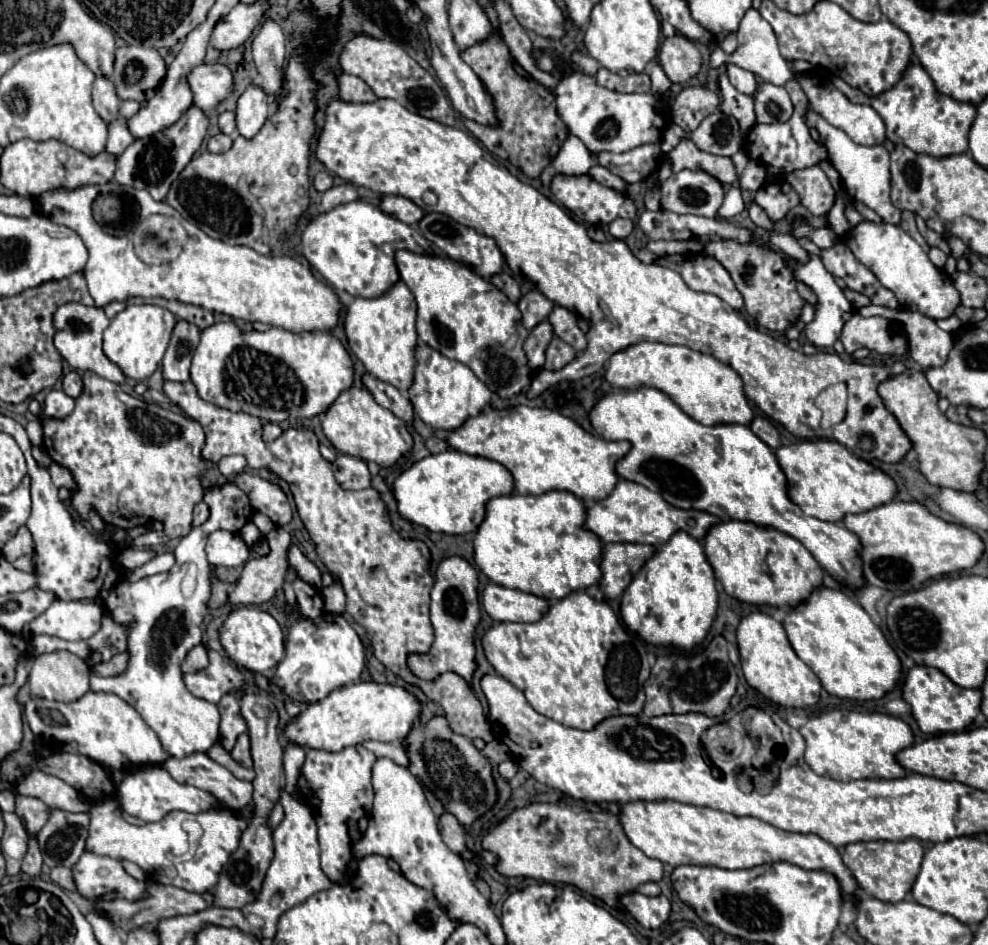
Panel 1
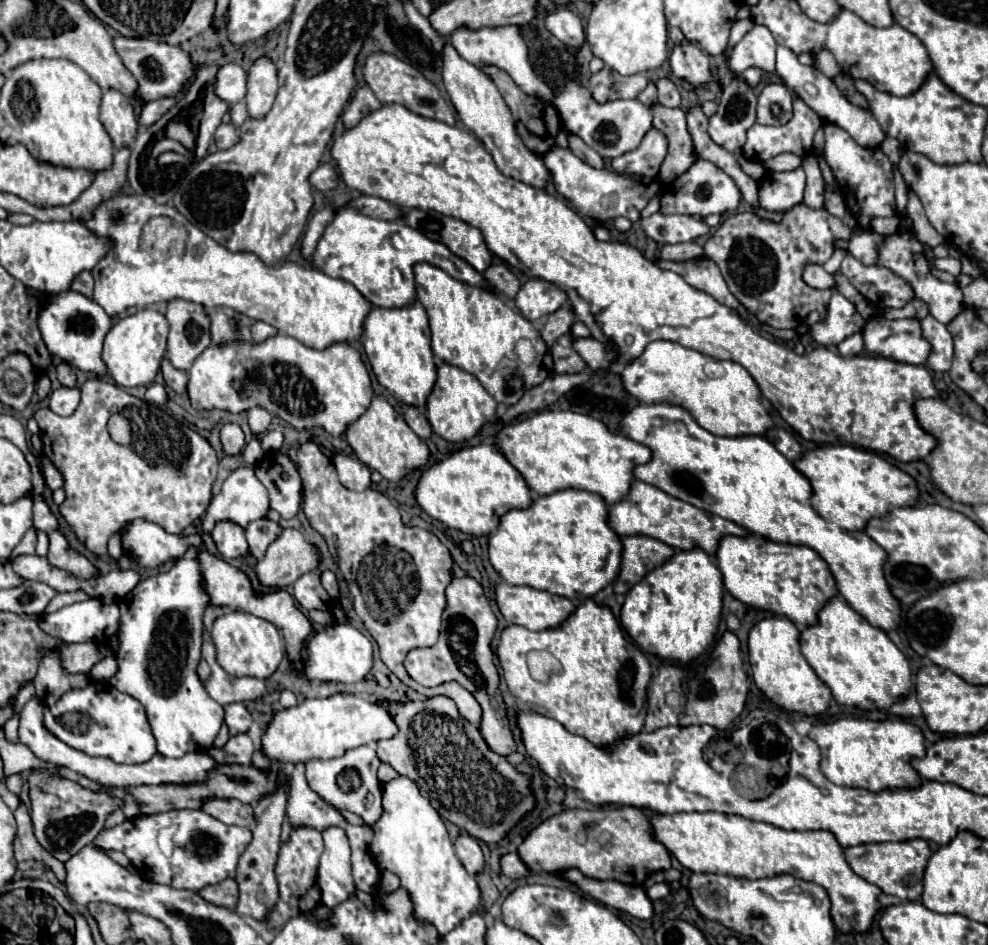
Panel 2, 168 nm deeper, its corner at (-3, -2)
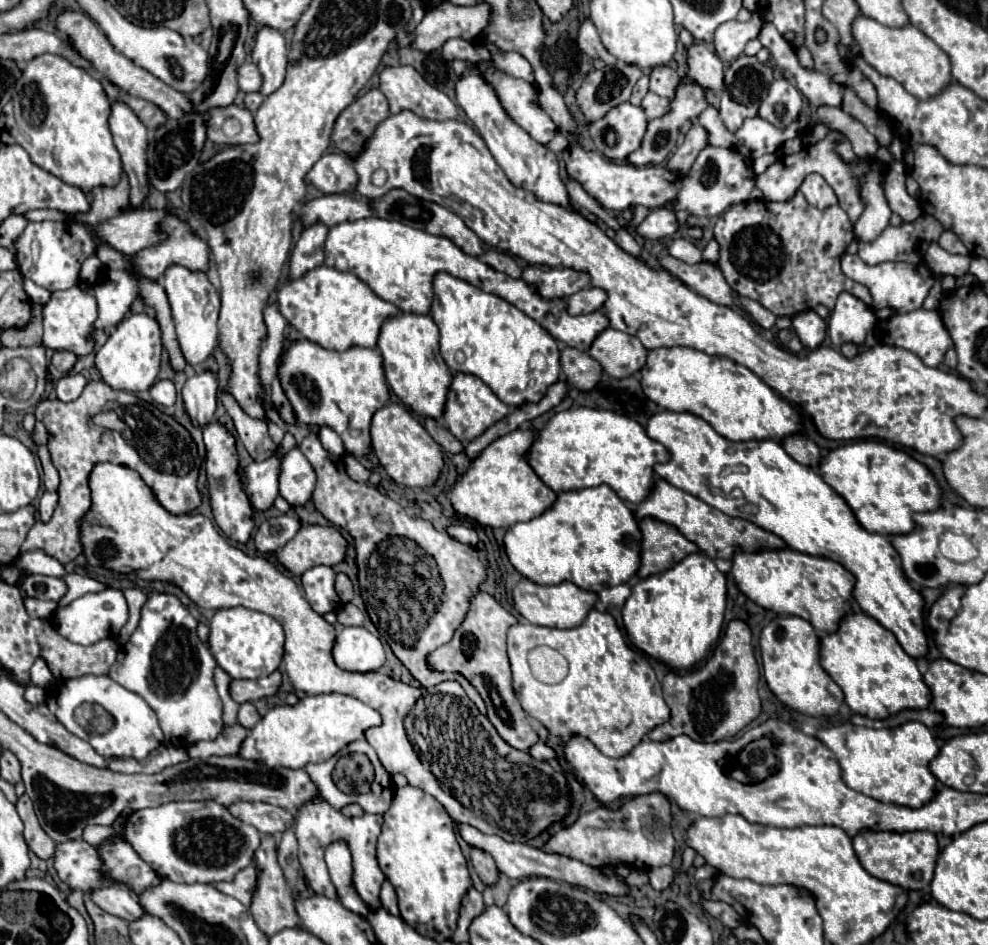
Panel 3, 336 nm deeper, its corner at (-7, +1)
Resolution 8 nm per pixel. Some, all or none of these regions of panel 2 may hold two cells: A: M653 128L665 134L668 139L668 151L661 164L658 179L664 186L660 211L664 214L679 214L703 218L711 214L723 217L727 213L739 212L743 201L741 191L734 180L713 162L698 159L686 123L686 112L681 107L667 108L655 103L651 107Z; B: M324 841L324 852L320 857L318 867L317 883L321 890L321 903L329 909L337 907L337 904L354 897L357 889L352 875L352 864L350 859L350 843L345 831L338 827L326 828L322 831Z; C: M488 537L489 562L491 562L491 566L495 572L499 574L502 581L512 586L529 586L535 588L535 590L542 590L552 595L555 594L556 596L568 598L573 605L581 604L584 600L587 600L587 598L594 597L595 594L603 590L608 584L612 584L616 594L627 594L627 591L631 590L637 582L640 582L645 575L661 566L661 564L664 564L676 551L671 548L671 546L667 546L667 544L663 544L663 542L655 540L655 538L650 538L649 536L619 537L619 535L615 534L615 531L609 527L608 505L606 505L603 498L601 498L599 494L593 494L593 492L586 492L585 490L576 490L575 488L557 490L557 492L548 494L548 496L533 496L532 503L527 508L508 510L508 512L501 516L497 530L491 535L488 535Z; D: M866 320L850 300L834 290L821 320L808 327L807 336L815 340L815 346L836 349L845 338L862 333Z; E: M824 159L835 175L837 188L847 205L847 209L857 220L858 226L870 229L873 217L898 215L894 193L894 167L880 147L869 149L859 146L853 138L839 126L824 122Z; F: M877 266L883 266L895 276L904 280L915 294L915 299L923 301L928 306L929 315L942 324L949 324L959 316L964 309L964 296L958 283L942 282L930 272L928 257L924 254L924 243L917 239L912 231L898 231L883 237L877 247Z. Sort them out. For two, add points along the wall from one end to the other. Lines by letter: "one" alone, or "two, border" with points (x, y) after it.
A: two, border (697, 158), (686, 171), (677, 175), (664, 187)
B: one
C: two, border (620, 537), (620, 563), (612, 583)
D: one
E: one
F: one

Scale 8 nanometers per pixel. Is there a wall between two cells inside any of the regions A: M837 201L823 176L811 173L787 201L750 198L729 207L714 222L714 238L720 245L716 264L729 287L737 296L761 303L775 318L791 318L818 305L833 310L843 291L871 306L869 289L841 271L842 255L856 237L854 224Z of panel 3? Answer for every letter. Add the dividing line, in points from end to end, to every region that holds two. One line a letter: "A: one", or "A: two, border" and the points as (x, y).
A: two, border (798, 189), (804, 198), (817, 208), (823, 209), (837, 204)

